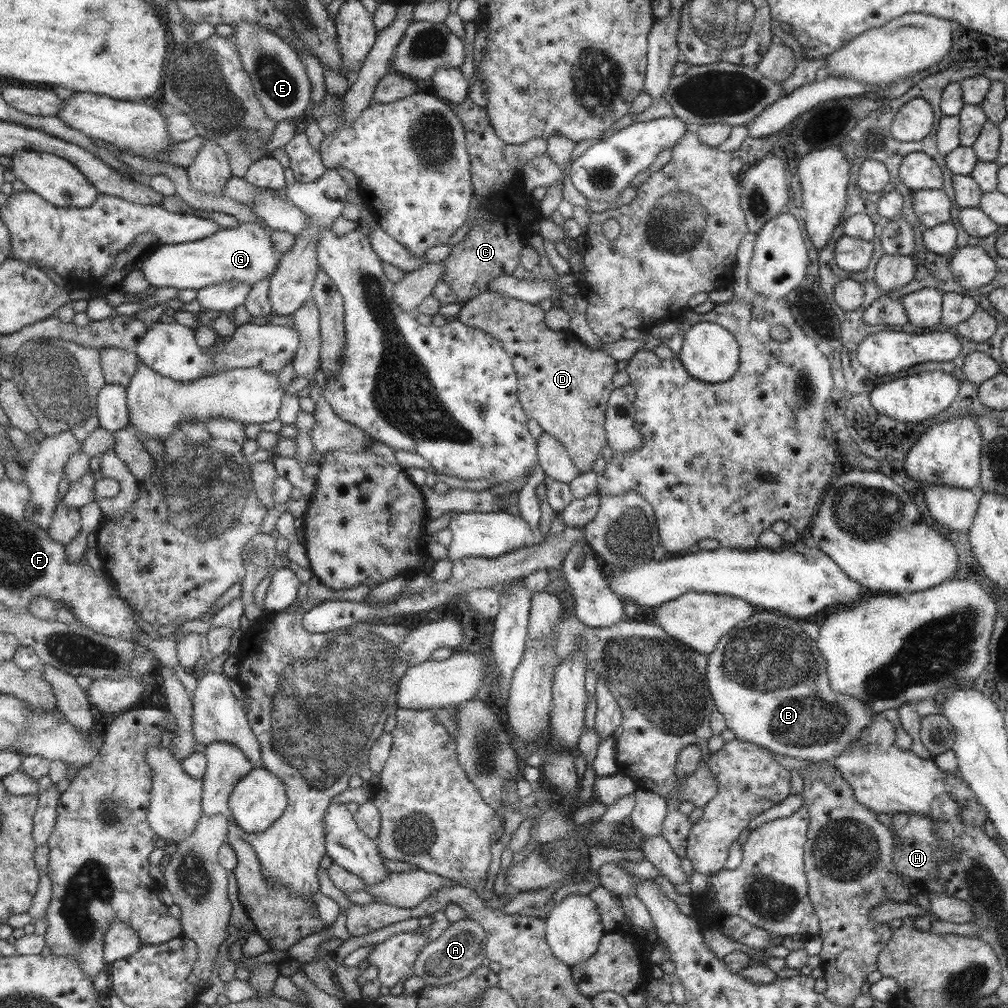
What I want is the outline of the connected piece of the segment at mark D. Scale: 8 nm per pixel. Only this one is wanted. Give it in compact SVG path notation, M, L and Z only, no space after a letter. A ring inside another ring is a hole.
M485 291L461 304L457 320L471 327L479 328L493 336L505 352L513 359L519 380L519 399L524 412L541 427L542 432L558 440L567 451L580 473L591 471L593 460L606 444L603 418L609 393L614 389L611 376L615 374L615 360L598 349L585 348L575 342L571 336L565 336L561 330L554 331L546 327L544 312L537 305L524 303L496 292Z

